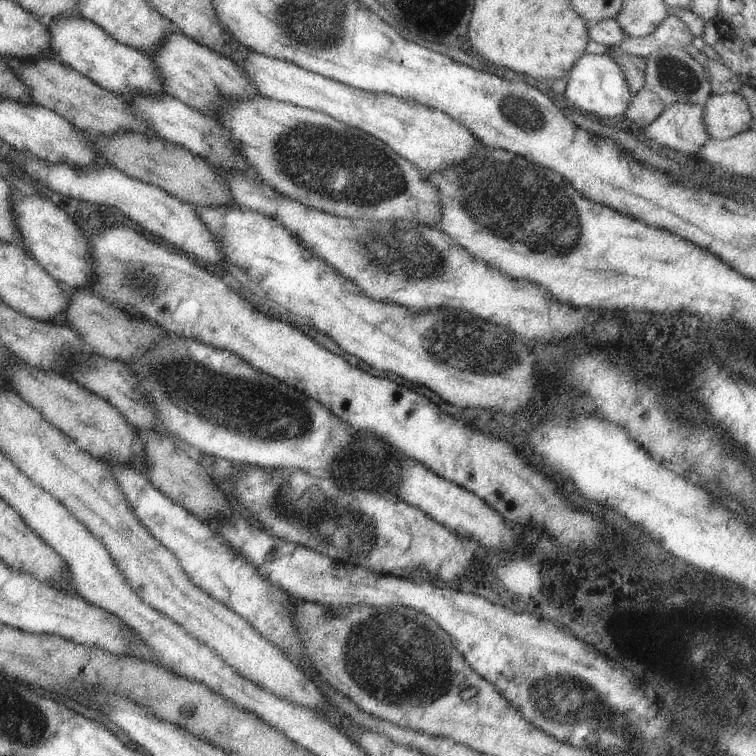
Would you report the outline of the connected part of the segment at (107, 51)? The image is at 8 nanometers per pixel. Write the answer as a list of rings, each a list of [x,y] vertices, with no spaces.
[[[59,16],[43,22],[49,34],[49,52],[51,58],[71,70],[81,72],[101,88],[115,92],[119,96],[125,94],[163,94],[163,80],[155,72],[153,60],[145,52],[137,52],[127,44],[115,40],[97,24],[81,18],[81,16]]]

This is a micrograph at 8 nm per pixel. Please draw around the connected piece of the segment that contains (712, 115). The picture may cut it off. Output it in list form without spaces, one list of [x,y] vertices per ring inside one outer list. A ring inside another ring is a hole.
[[[711,94],[701,106],[701,122],[711,140],[727,140],[749,130],[751,114],[747,102],[737,94]]]

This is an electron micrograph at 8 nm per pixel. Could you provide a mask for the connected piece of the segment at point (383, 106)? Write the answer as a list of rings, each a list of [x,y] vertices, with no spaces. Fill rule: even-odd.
[[[231,40],[231,48],[233,50],[227,54],[227,58],[231,58],[233,64],[241,68],[241,72],[245,72],[245,76],[249,78],[249,82],[253,84],[259,96],[285,102],[285,104],[295,104],[299,108],[323,112],[339,120],[341,124],[363,130],[369,136],[385,142],[395,154],[403,156],[407,162],[417,166],[423,174],[441,172],[453,164],[459,164],[471,158],[481,146],[481,142],[467,128],[463,128],[459,122],[455,122],[451,116],[447,116],[441,110],[433,110],[419,102],[403,100],[397,96],[371,94],[371,92],[341,84],[337,80],[329,80],[297,64],[289,64],[285,60],[257,54],[245,48],[243,44],[237,44],[235,40]]]

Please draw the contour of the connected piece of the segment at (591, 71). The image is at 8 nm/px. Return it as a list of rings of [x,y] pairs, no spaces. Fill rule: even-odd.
[[[583,54],[579,60],[575,60],[575,64],[569,72],[569,78],[565,82],[563,98],[569,106],[569,110],[573,110],[575,114],[581,112],[583,116],[591,114],[591,116],[597,116],[597,118],[613,120],[613,118],[623,116],[623,112],[625,112],[629,100],[633,98],[633,94],[629,92],[629,88],[625,84],[625,78],[623,78],[623,74],[617,68],[613,58],[609,58],[607,54],[603,54],[603,56]]]

